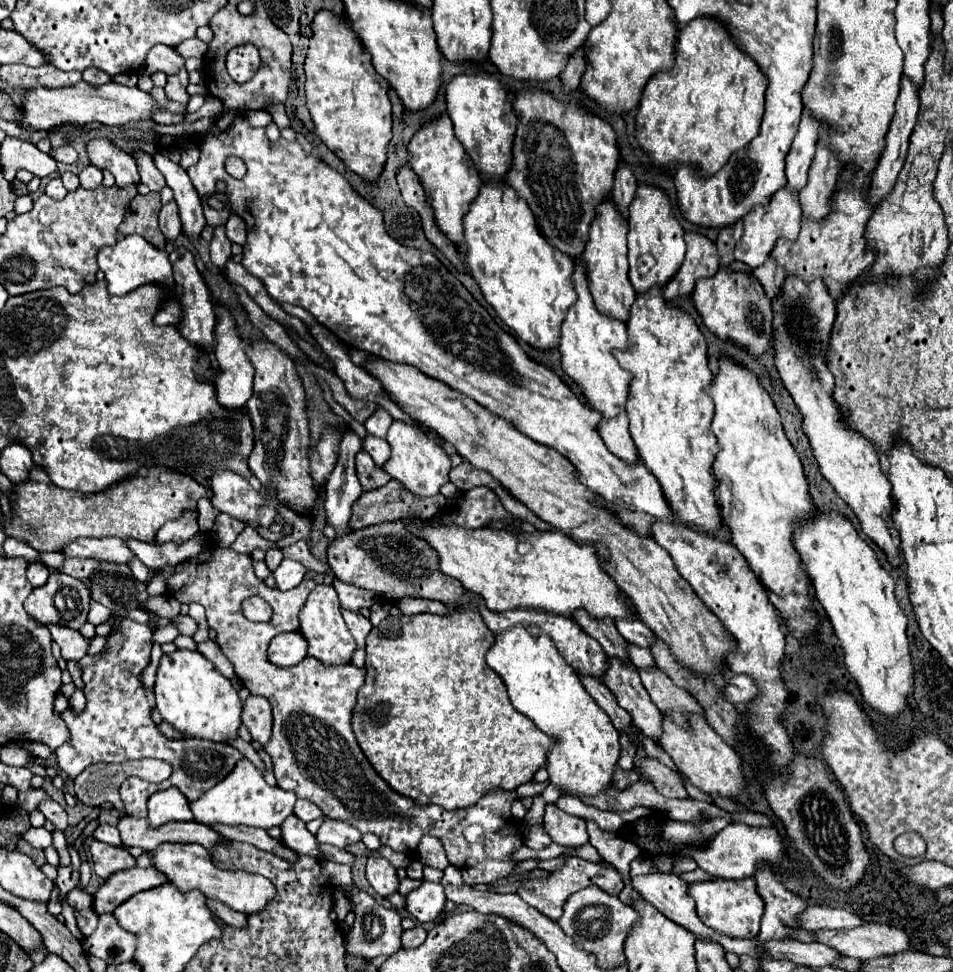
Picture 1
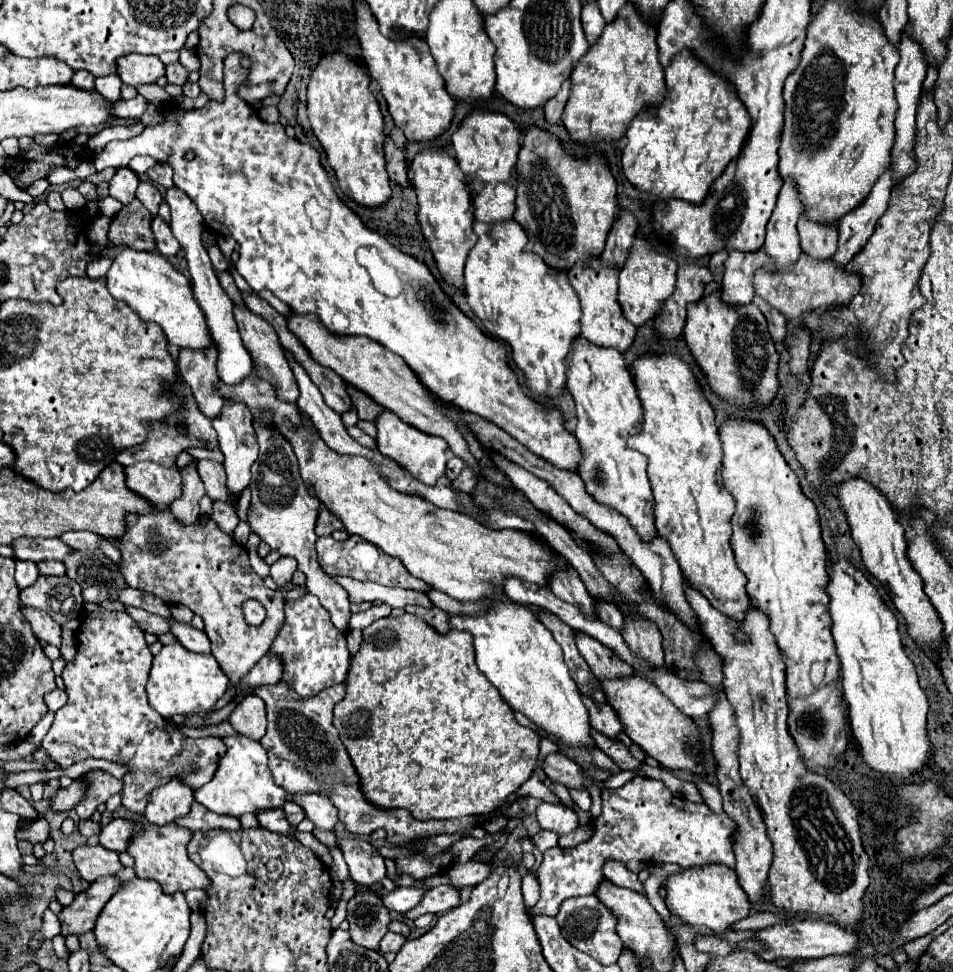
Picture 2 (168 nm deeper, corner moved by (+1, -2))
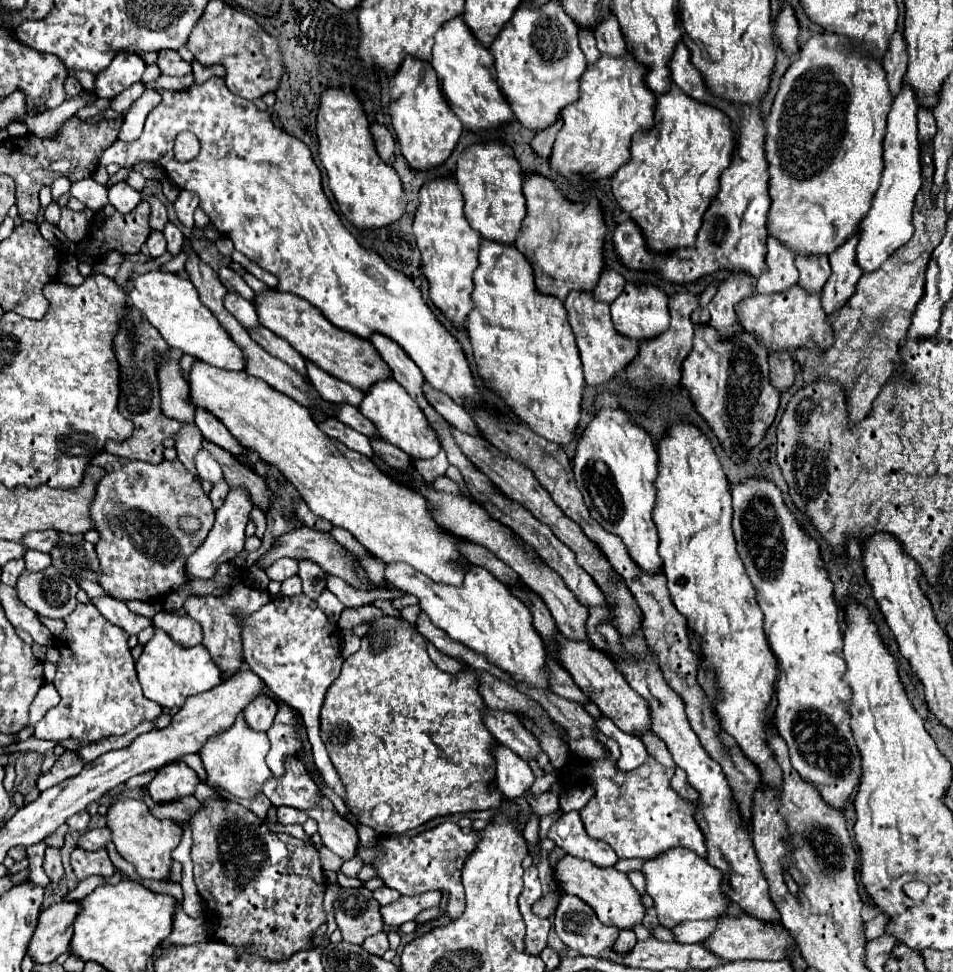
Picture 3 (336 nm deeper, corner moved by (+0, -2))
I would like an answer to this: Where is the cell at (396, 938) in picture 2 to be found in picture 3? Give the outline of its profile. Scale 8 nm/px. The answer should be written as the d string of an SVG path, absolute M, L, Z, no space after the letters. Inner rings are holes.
M375 934L373 938L367 938L361 946L363 946L369 954L383 956L383 954L389 950L389 940L387 940L387 934Z

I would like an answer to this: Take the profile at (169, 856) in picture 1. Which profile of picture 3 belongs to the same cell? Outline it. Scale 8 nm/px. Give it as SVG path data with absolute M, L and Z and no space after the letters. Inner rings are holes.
M119 800L109 806L107 826L113 832L113 844L117 852L135 866L135 872L145 880L171 880L171 852L179 846L183 828L175 822L165 822L149 812L149 806L141 800Z

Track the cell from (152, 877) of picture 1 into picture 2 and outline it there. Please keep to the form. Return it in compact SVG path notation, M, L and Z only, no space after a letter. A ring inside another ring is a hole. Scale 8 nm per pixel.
M104 876L98 882L92 882L88 890L80 892L72 904L64 906L58 914L58 920L62 924L62 936L68 934L86 934L94 928L96 916L104 908L104 904L110 900L110 896L116 892L116 888L122 882L114 876Z

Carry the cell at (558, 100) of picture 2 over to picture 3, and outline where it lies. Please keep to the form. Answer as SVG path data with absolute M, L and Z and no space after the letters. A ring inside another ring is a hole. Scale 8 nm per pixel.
M559 116L553 126L549 126L549 128L545 128L545 130L541 130L541 132L535 134L531 146L533 146L533 150L535 150L539 156L545 156L545 158L547 158L547 156L551 154L551 146L553 146L553 142L555 142L555 136L557 136L559 128L561 128L561 122L563 122L563 120L561 120L561 116Z

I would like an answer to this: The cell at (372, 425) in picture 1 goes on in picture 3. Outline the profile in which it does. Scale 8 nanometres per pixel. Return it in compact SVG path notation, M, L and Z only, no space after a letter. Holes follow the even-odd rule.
M307 362L307 374L309 374L309 380L313 382L315 390L321 394L323 400L327 402L347 402L347 404L353 404L353 406L359 406L363 396L361 390L341 382L341 380L335 380L333 376L329 376L325 370L317 368L315 364Z

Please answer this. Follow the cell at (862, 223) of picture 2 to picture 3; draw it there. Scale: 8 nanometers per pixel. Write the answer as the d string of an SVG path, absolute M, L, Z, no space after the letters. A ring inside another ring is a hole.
M855 232L849 240L845 240L845 244L837 248L833 254L829 254L831 276L823 286L823 310L827 314L833 314L837 308L845 304L845 300L853 294L855 284L863 274L855 258L857 244L859 244L859 232Z

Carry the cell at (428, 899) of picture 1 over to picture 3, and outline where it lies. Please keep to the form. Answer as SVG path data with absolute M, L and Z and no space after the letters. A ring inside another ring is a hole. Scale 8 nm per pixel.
M383 886L383 888L375 890L375 892L373 892L373 896L377 898L377 902L379 902L381 906L385 906L385 904L391 904L391 902L395 902L395 900L399 900L399 898L401 898L401 894L399 894L397 890L393 890L393 888L387 888L387 886Z

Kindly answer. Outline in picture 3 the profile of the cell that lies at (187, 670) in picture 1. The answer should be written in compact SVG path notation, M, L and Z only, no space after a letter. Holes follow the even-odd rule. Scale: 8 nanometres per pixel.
M157 630L155 636L145 644L145 650L137 660L137 676L143 686L143 694L163 708L181 708L191 694L201 694L221 682L221 672L205 646L181 648L163 630Z

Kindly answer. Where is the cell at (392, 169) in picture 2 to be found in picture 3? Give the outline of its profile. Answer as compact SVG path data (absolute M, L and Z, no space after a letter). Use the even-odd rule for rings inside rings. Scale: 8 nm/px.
M371 124L371 134L375 138L375 146L377 146L377 152L381 156L381 160L385 164L391 164L393 162L393 156L395 156L395 138L393 134L383 126L383 124Z

